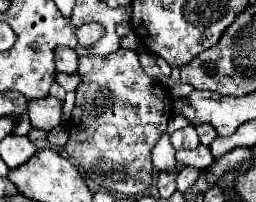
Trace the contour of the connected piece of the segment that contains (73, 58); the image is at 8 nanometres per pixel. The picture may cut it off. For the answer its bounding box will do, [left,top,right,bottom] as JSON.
[54,47,78,75]

